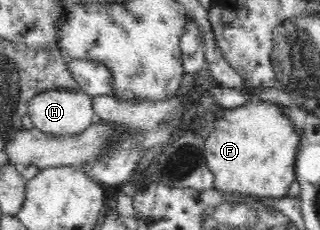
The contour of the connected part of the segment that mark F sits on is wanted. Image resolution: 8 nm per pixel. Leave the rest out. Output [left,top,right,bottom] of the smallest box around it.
[205,100,302,198]

